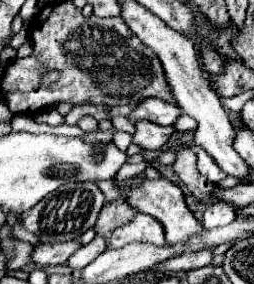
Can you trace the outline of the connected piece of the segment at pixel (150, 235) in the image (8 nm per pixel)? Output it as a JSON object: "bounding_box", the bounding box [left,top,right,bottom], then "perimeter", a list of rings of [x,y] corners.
{"bounding_box":[107,213,167,249],"perimeter":[[[137,213],[135,221],[123,225],[123,227],[115,229],[115,233],[111,233],[107,247],[121,249],[131,243],[149,243],[149,245],[165,247],[167,245],[165,229],[155,217],[145,215],[145,213]]]}

